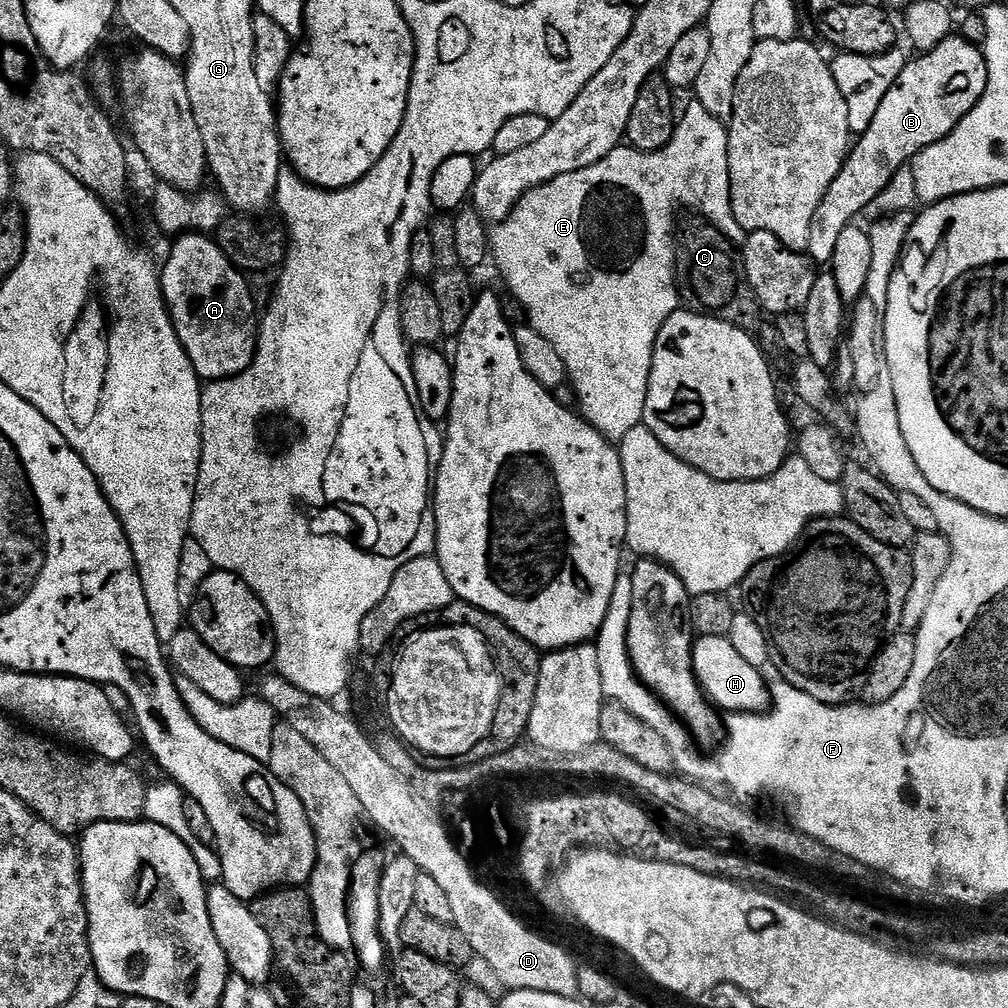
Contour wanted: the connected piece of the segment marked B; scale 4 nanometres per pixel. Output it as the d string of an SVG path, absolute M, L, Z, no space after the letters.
M960 34L949 36L948 40L942 42L942 46L938 46L933 52L925 52L915 58L909 59L902 74L898 74L894 86L886 90L886 98L882 98L882 106L878 106L878 114L874 114L874 122L870 122L866 131L859 133L858 139L851 145L838 178L830 182L830 190L826 190L826 198L822 198L822 206L814 210L806 255L817 266L822 264L821 260L832 261L834 244L838 242L842 230L846 230L846 226L857 219L856 215L859 217L864 208L870 206L870 202L874 202L874 198L878 198L882 190L886 190L890 178L894 178L894 174L898 174L898 170L905 167L919 152L926 150L926 146L934 146L934 142L946 138L956 129L958 122L962 122L962 118L970 114L970 110L979 102L986 90L988 64L984 61L984 53Z

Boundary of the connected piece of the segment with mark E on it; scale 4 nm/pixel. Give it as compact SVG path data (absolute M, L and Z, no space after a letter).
M692 102L685 110L684 116L679 117L676 133L672 135L672 141L665 148L657 152L639 152L631 146L621 146L606 154L594 166L586 166L574 174L562 174L554 178L548 184L538 186L530 190L516 204L516 208L500 224L495 225L490 232L490 256L500 267L512 296L524 307L528 315L527 323L554 350L558 350L558 358L566 362L568 371L567 383L572 384L576 391L578 411L587 420L594 430L598 430L607 440L619 442L630 434L630 430L641 427L644 418L644 407L646 406L646 390L650 382L650 366L654 358L654 346L666 318L674 314L681 307L682 301L676 290L676 249L674 247L674 224L672 219L676 216L676 204L685 204L688 208L701 208L703 215L717 226L735 225L736 219L732 213L732 199L730 198L730 170L728 169L728 130L725 121L714 118L706 106Z

